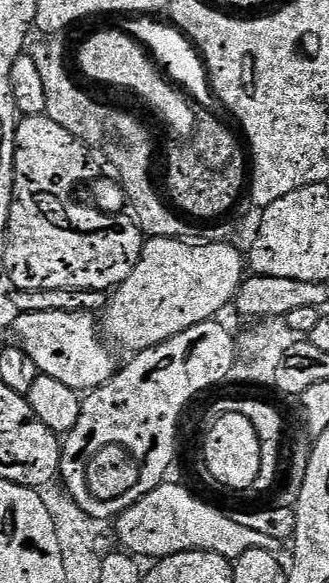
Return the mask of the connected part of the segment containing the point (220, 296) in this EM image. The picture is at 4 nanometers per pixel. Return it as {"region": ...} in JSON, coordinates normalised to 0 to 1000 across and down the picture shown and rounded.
{"region":[[[462,407],[444,408],[441,412],[441,425],[429,431],[429,439],[422,441],[422,448],[410,455],[410,461],[395,472],[386,475],[386,482],[374,482],[368,491],[353,494],[340,501],[331,525],[319,528],[313,535],[313,554],[325,563],[331,559],[331,568],[347,575],[350,580],[359,581],[362,587],[371,588],[380,595],[395,595],[395,604],[413,605],[422,602],[444,602],[450,595],[468,595],[471,592],[483,592],[495,585],[508,585],[520,578],[532,578],[544,571],[556,571],[556,564],[581,564],[581,557],[605,557],[617,551],[629,551],[632,547],[669,542],[669,533],[681,530],[684,525],[705,521],[720,509],[720,497],[736,489],[739,480],[751,472],[751,444],[739,434],[736,425],[729,422],[714,420],[705,424],[696,417],[574,417],[571,408],[556,410],[471,410]]]}

